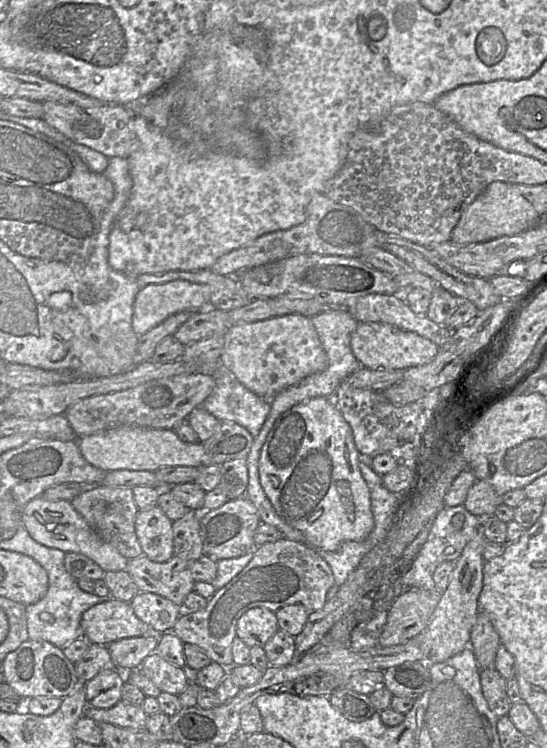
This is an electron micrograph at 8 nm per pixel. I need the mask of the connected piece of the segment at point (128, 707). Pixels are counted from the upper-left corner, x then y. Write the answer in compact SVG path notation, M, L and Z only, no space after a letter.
M123 700L110 708L95 708L86 704L84 715L97 723L109 723L134 730L146 730L148 715L139 705L132 705Z

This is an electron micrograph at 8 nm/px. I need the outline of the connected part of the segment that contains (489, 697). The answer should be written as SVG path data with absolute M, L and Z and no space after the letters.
M480 669L483 695L492 712L499 718L508 715L511 708L506 681L496 669Z

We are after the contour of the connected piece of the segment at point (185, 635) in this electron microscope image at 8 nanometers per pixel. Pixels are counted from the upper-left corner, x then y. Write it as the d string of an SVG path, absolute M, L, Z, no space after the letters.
M281 538L274 542L266 542L258 547L255 547L254 556L251 561L247 564L247 566L237 575L235 576L229 583L227 583L224 587L217 590L214 595L209 599L208 604L205 608L195 611L195 612L183 612L182 605L182 614L176 621L173 630L175 635L177 635L183 643L190 643L199 646L202 648L211 661L219 663L224 667L233 666L233 656L232 656L232 643L236 637L236 628L237 622L239 618L245 613L247 610L255 607L264 607L273 612L276 612L278 609L292 604L302 604L305 606L310 612L317 611L323 608L326 603L326 593L332 587L334 583L333 573L330 566L326 563L326 561L320 556L318 551L309 545L306 545L303 542L296 542L293 540L289 540L287 538Z

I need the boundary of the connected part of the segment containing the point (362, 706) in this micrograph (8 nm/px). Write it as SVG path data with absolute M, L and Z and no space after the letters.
M346 687L333 690L328 699L345 718L354 722L365 721L377 712L369 695L357 693Z

